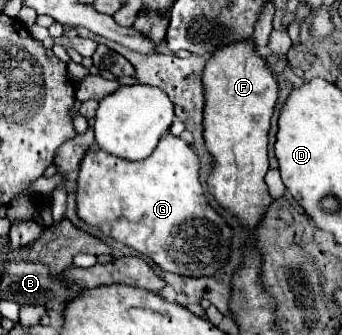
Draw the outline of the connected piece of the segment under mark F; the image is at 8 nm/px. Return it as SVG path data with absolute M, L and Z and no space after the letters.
M252 41L214 51L202 75L206 87L204 141L214 157L214 171L208 189L216 201L238 215L246 225L254 225L270 203L264 175L268 171L268 129L278 99L278 83L266 69L264 59Z

